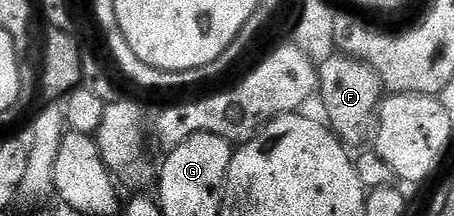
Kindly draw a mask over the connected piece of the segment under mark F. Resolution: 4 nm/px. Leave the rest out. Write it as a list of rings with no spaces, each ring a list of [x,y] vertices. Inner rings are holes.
[[[331,55],[318,65],[318,101],[324,104],[326,124],[345,146],[369,140],[382,100],[380,76],[365,61],[347,55]]]

